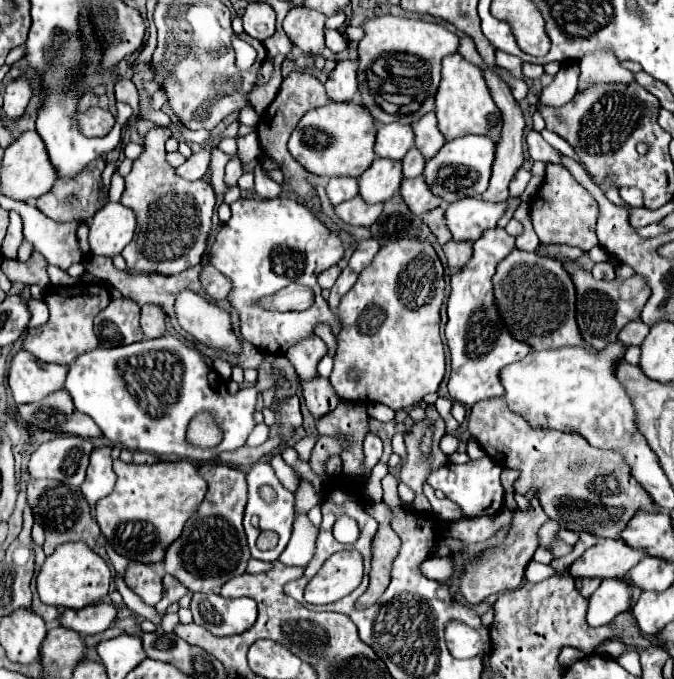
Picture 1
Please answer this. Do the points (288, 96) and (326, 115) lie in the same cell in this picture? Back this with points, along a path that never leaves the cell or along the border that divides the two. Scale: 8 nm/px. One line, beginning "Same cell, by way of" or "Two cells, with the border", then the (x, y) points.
Two cells, with the border (309, 175), (305, 168), (289, 152), (288, 141), (299, 120), (309, 110), (326, 106), (330, 102)

